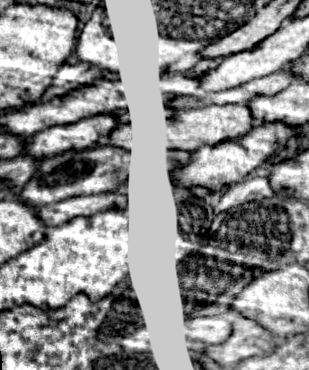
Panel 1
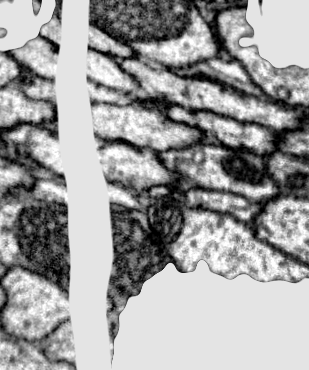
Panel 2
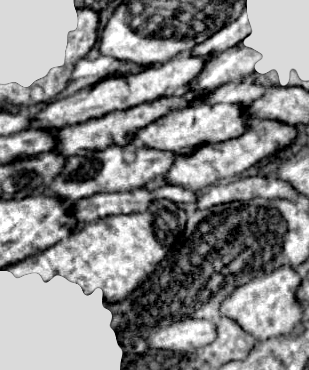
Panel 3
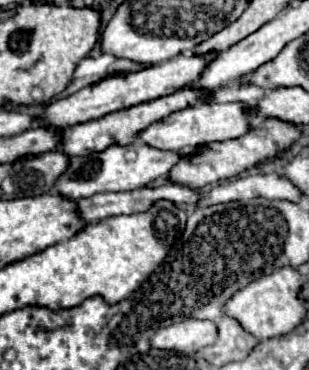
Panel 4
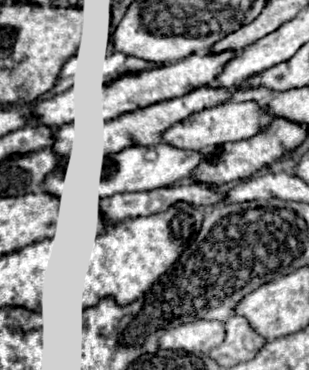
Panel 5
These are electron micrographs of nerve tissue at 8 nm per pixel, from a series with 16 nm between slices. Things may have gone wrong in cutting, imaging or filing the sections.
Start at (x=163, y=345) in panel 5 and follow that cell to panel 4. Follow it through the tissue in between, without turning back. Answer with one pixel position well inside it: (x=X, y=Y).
(x=188, y=337)

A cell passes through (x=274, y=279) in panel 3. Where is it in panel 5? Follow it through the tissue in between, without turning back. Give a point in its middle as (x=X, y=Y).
(x=280, y=307)

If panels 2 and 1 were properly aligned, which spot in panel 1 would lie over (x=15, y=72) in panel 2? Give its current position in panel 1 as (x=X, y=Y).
(x=295, y=68)

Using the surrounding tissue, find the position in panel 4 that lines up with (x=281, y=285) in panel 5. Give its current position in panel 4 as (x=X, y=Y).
(x=268, y=285)

